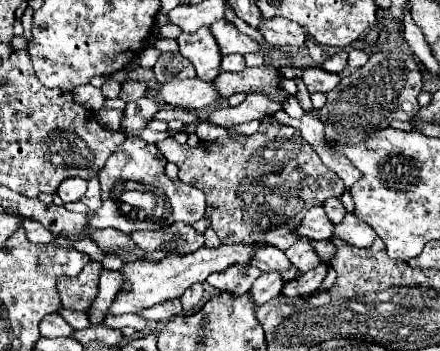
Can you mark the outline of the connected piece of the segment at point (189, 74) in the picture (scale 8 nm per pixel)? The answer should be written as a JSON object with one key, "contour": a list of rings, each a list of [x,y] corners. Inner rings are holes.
{"contour":[[[174,51],[174,53],[162,53],[158,57],[154,75],[156,75],[156,81],[170,83],[174,79],[192,79],[196,77],[196,71],[194,71],[194,65],[188,59],[184,59],[180,51]]]}

